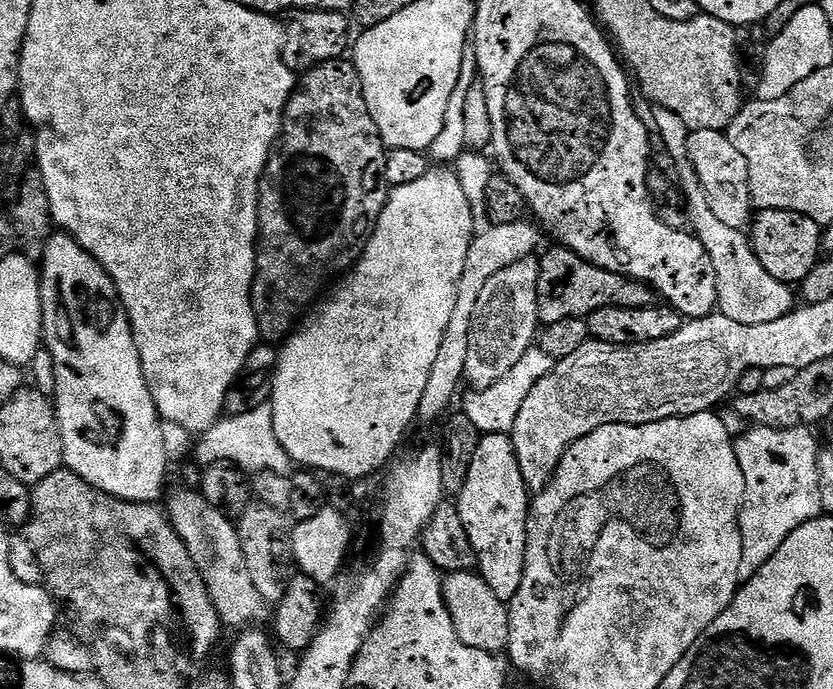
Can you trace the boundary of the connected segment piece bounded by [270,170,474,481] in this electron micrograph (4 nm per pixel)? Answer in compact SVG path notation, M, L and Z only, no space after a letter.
M429 170L426 174L422 174L422 178L418 178L418 182L410 182L407 186L392 188L389 193L384 201L384 209L376 217L374 227L359 253L359 256L361 255L360 261L358 261L358 256L347 273L349 276L332 293L329 291L299 321L298 327L292 335L283 341L276 361L276 376L272 380L270 407L274 418L274 434L278 438L278 442L282 442L286 454L290 454L290 458L297 465L305 464L308 468L321 468L319 470L321 473L346 476L349 481L379 473L379 468L384 463L387 465L393 459L391 456L395 454L400 439L407 434L408 427L414 422L417 423L420 403L422 402L422 390L426 390L426 382L430 382L430 370L434 366L434 358L438 358L438 346L442 346L442 334L446 330L446 326L450 326L450 314L454 310L454 302L458 298L458 282L462 278L462 266L466 266L466 254L474 235L472 204L468 201L470 194L458 182L455 171Z

